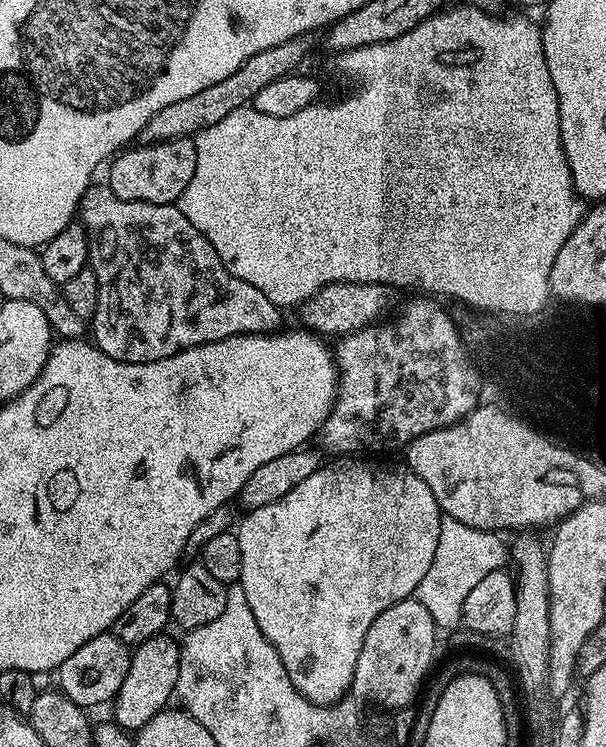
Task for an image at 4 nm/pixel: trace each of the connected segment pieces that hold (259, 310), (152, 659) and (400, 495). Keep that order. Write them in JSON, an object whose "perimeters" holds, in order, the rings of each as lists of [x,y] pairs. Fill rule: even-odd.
{"perimeters":[[[[106,186],[89,187],[80,199],[78,209],[79,223],[84,225],[84,230],[88,234],[88,259],[89,267],[94,270],[98,278],[98,310],[92,315],[90,321],[90,332],[93,332],[96,347],[115,360],[125,360],[131,364],[145,364],[151,360],[161,360],[167,356],[172,356],[180,352],[183,348],[193,348],[199,344],[209,344],[215,340],[225,340],[231,336],[263,336],[269,332],[275,332],[281,327],[281,309],[276,304],[270,302],[258,290],[248,286],[242,278],[234,278],[218,256],[217,250],[202,234],[200,230],[192,225],[190,218],[182,214],[182,210],[176,204],[151,204],[150,202],[138,202],[137,200],[120,200]]],[[[168,634],[135,645],[130,670],[126,670],[126,678],[122,678],[122,686],[111,705],[112,712],[116,715],[113,716],[115,723],[125,730],[139,730],[146,726],[146,722],[150,722],[150,718],[154,718],[154,714],[169,707],[176,690],[179,669],[180,644],[172,641]]],[[[344,454],[321,463],[310,478],[298,482],[290,494],[278,498],[278,502],[270,502],[270,506],[258,506],[247,513],[241,522],[236,537],[242,546],[242,574],[239,583],[246,590],[246,602],[250,602],[250,611],[254,614],[254,622],[258,622],[258,630],[278,650],[278,658],[282,666],[286,666],[286,674],[290,674],[290,682],[310,702],[321,706],[336,706],[345,695],[349,695],[354,666],[358,666],[358,654],[362,654],[362,642],[366,642],[366,630],[374,626],[374,618],[382,614],[382,610],[390,610],[398,602],[409,599],[415,593],[418,582],[430,570],[430,562],[434,562],[434,550],[438,550],[438,534],[440,533],[440,517],[442,515],[434,494],[430,494],[430,486],[418,478],[407,466],[391,468],[388,464],[375,464],[372,460],[360,460],[359,455]]]]}

